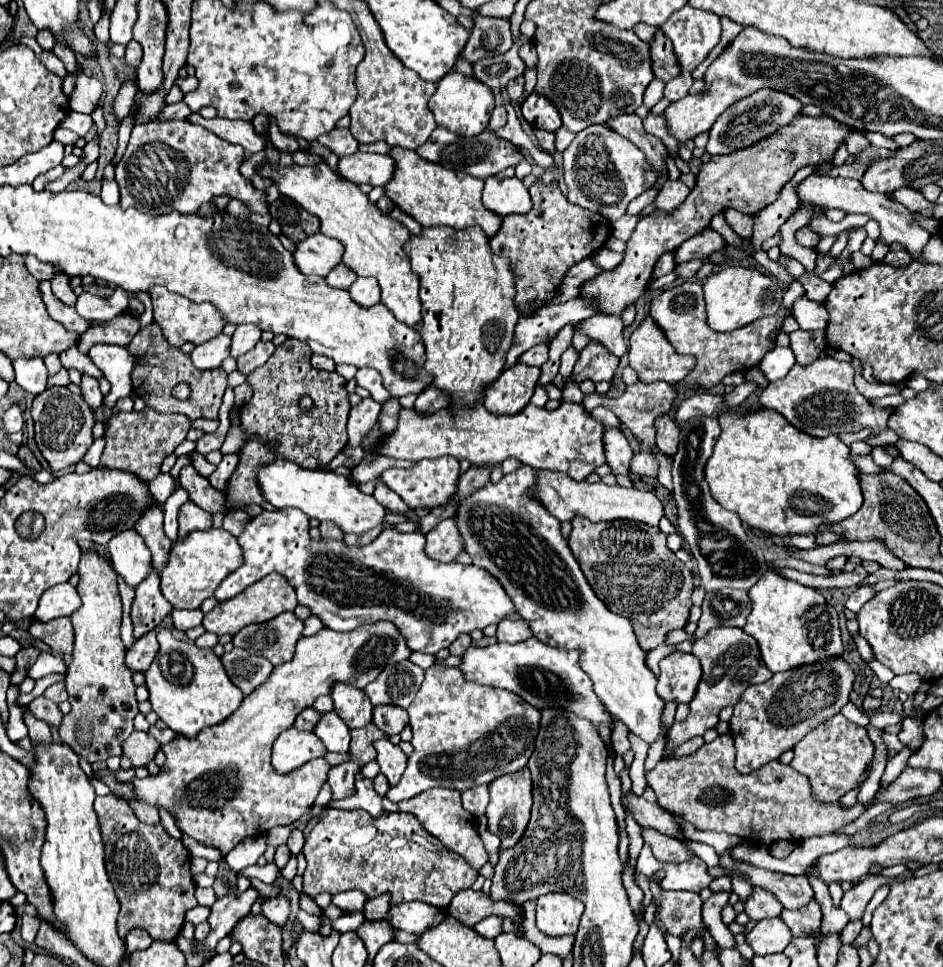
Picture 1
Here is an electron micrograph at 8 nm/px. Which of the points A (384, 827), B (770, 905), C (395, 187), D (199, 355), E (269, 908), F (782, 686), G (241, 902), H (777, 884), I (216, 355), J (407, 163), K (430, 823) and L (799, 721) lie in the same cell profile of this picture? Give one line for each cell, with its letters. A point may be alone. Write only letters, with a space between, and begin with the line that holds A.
A
B
C J
D I
E
F L
G
H
K

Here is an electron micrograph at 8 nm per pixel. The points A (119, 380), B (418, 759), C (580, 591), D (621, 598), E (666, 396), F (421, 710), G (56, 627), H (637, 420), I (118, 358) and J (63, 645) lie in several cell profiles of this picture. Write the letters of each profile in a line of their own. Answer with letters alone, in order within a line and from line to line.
A I
B F
C
D
E H
G J

